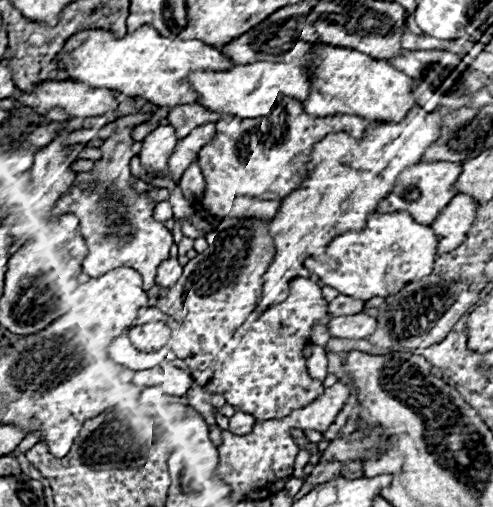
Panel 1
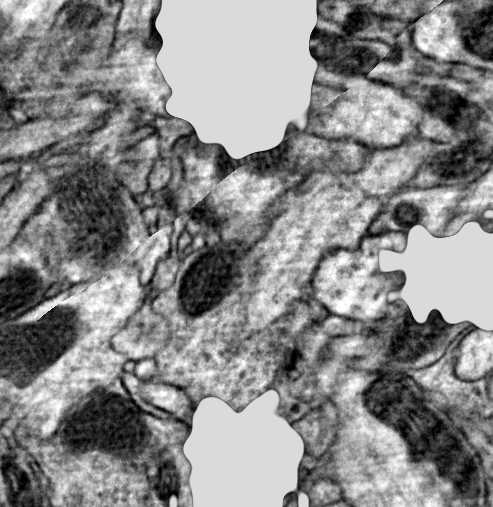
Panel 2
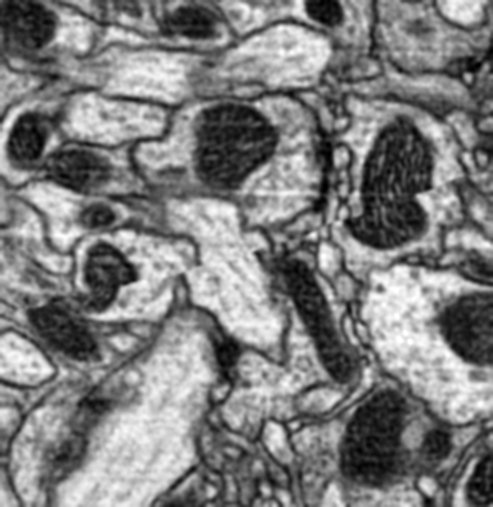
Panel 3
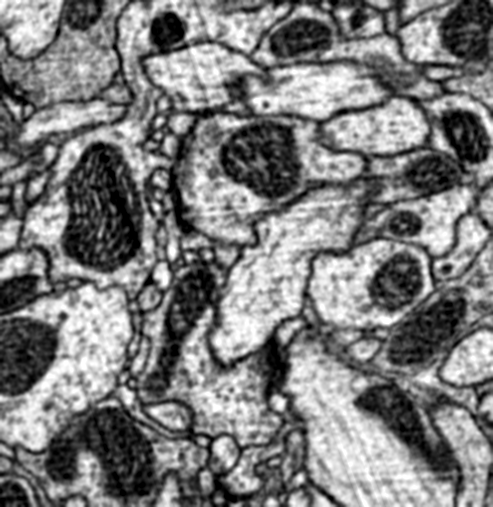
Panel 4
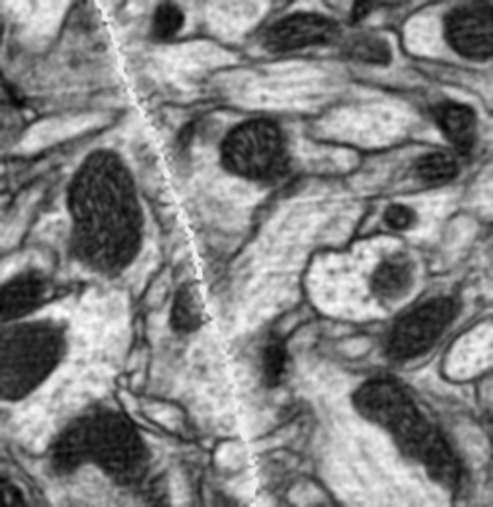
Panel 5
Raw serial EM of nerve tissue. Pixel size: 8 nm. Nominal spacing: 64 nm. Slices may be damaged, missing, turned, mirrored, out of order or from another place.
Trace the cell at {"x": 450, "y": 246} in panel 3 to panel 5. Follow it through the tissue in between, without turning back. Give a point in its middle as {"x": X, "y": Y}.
{"x": 20, "y": 281}

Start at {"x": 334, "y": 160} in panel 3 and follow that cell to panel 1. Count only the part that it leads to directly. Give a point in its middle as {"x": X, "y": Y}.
{"x": 182, "y": 158}

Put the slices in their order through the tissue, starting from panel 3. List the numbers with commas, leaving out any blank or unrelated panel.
3, 4, 5, 2, 1

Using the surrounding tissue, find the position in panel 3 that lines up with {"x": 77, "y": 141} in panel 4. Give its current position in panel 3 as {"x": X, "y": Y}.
{"x": 420, "y": 112}

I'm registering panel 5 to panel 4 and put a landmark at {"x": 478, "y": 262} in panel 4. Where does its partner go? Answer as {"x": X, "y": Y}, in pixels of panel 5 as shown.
{"x": 476, "y": 256}

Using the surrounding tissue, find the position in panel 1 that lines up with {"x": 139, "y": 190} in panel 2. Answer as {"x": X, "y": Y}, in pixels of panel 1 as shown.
{"x": 154, "y": 182}

